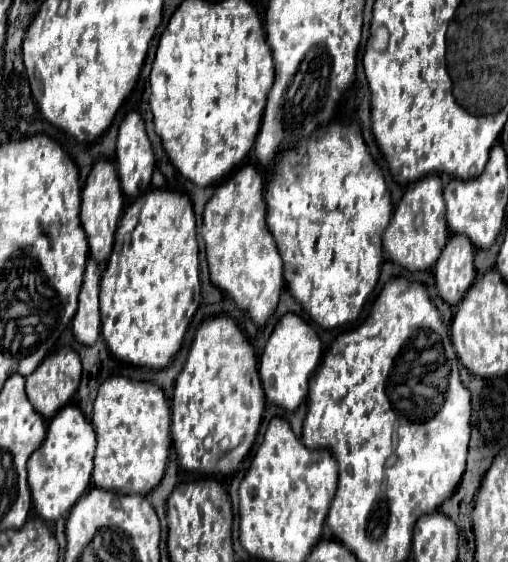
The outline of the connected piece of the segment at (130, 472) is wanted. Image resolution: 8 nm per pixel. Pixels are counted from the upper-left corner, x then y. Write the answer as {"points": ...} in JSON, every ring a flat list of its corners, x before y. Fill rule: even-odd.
{"points":[[113,375,97,391,93,403,91,423,97,431,97,451,94,455,93,483,105,491,115,491,123,495,141,493,147,495,153,487,159,485,171,449,171,409,169,399,163,389,151,381,133,381,129,377]]}

